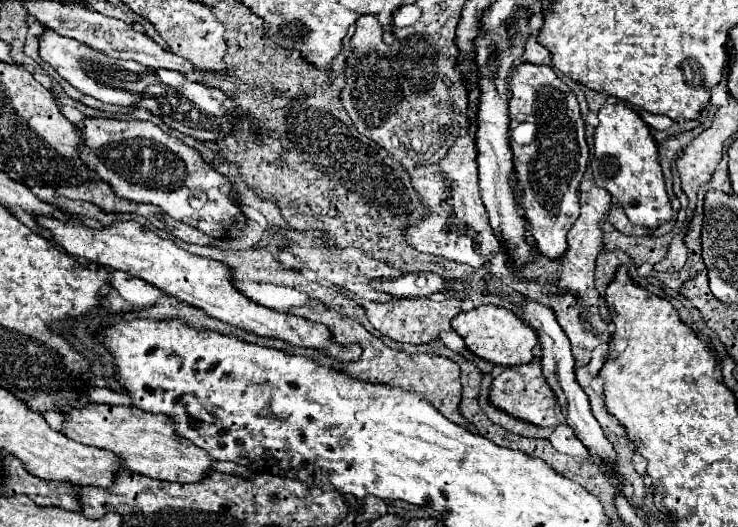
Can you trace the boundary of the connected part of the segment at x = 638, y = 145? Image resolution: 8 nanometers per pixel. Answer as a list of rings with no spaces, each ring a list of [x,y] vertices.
[[[623,102],[607,104],[597,114],[599,126],[595,128],[595,146],[591,172],[593,182],[603,186],[617,204],[625,210],[631,224],[647,226],[649,230],[667,224],[673,218],[673,206],[665,190],[665,180],[659,164],[657,142],[645,120]]]

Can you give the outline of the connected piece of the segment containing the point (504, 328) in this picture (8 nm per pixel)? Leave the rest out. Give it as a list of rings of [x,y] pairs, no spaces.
[[[481,304],[471,312],[461,312],[451,320],[453,330],[465,340],[467,348],[477,356],[491,360],[499,366],[521,366],[533,360],[533,348],[537,346],[537,332],[519,320],[511,310],[493,304]]]

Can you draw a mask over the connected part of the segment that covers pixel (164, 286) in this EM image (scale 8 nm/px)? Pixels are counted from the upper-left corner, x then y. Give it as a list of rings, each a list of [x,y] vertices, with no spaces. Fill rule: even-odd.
[[[37,218],[39,226],[51,230],[53,238],[73,256],[87,258],[91,262],[99,262],[105,268],[123,270],[135,278],[141,278],[165,294],[191,304],[195,308],[205,310],[209,316],[233,324],[237,328],[243,328],[247,332],[253,332],[257,336],[265,338],[279,338],[291,346],[303,346],[303,348],[315,348],[323,352],[329,358],[335,358],[339,362],[355,362],[361,358],[363,348],[359,344],[343,346],[333,340],[331,330],[325,324],[317,324],[293,314],[277,312],[271,308],[265,308],[257,304],[255,300],[247,298],[243,292],[239,292],[233,284],[233,270],[211,258],[203,258],[197,254],[191,254],[183,248],[179,248],[173,240],[157,236],[153,230],[139,226],[137,222],[119,222],[115,226],[107,226],[101,230],[93,230],[79,222],[65,222],[59,218]]]

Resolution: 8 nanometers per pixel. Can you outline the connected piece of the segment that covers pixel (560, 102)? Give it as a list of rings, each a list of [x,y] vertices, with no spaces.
[[[523,62],[513,68],[511,80],[509,80],[511,100],[509,100],[509,116],[511,116],[511,128],[509,132],[515,132],[519,124],[533,124],[535,134],[531,140],[525,142],[517,140],[517,136],[511,136],[511,150],[513,150],[513,166],[515,166],[515,178],[511,180],[511,186],[515,190],[515,198],[525,210],[525,218],[531,226],[531,236],[537,244],[537,248],[547,254],[549,258],[559,258],[567,250],[567,232],[573,226],[573,222],[579,218],[579,194],[577,186],[585,174],[587,158],[589,158],[589,146],[585,140],[585,122],[579,112],[579,104],[575,98],[575,92],[553,72],[551,66],[545,64],[529,64]]]

